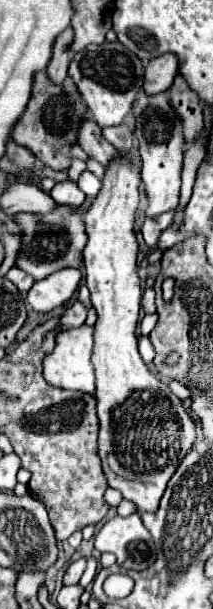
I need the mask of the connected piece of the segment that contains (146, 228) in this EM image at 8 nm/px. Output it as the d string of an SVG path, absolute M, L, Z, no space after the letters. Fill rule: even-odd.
M167 212L167 216L161 216L159 220L145 218L141 234L143 234L143 238L145 238L145 242L147 242L149 248L155 246L155 236L159 236L159 232L163 232L173 222L173 216L175 216L175 212Z

